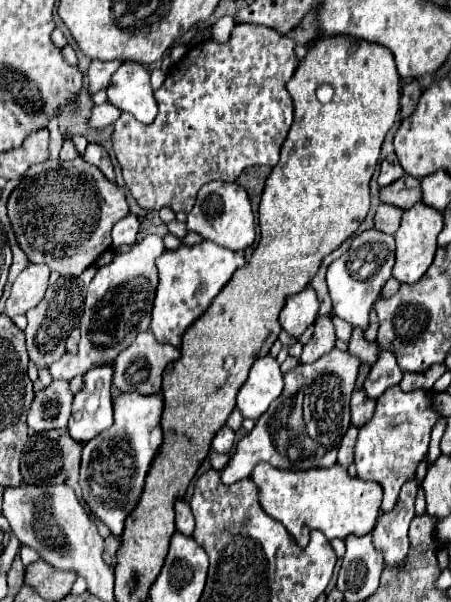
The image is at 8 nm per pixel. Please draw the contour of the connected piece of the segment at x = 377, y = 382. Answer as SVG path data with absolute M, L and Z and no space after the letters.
M380 351L376 363L370 367L370 373L362 389L368 399L378 399L388 387L398 385L400 379L402 379L402 371L396 365L396 357L388 351Z

